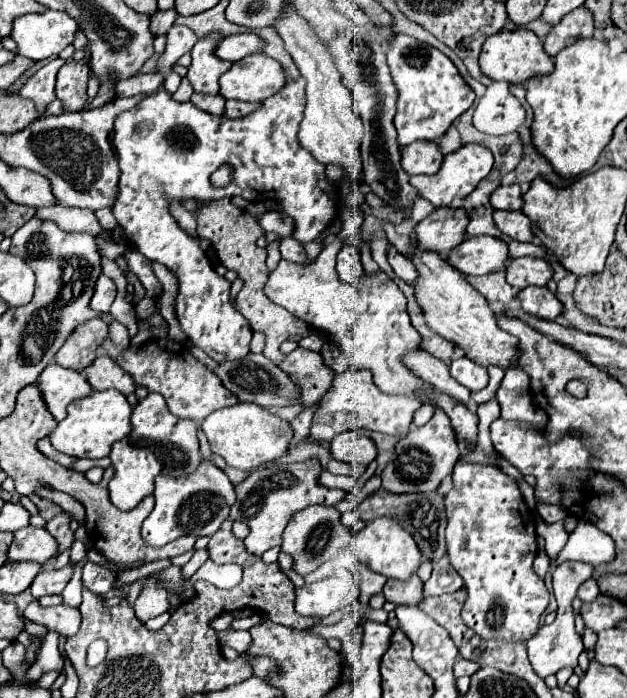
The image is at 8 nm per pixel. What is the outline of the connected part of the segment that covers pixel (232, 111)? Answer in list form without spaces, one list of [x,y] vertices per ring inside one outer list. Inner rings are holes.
[[[228,101],[226,103],[226,115],[230,119],[240,119],[248,113],[254,113],[260,107],[260,103],[244,103],[244,101]]]

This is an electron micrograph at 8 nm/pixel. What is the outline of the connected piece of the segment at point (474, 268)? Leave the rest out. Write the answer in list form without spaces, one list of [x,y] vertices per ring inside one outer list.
[[[468,237],[454,247],[446,259],[464,275],[486,275],[504,271],[508,257],[508,245],[496,237]]]

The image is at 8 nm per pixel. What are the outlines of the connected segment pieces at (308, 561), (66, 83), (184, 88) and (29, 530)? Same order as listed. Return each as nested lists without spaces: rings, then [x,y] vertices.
[[[312,505],[292,515],[292,521],[288,521],[282,537],[282,551],[286,555],[292,555],[294,569],[300,575],[314,571],[318,565],[332,559],[340,549],[348,545],[350,545],[350,535],[340,521],[340,511],[336,507],[324,507],[324,505]]]
[[[88,57],[76,63],[66,63],[58,71],[58,81],[56,81],[56,95],[64,103],[66,111],[82,111],[88,95],[86,95],[86,85],[88,85]]]
[[[184,77],[184,79],[182,79],[182,83],[180,83],[180,87],[178,87],[178,91],[174,93],[174,97],[176,97],[178,101],[190,101],[192,93],[194,93],[192,83],[190,83],[190,81]]]
[[[28,525],[14,533],[14,541],[8,549],[8,559],[10,561],[34,561],[34,563],[46,565],[56,553],[58,553],[56,539],[46,529]]]

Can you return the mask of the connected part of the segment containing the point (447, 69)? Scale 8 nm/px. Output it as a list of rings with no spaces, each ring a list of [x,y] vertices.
[[[394,35],[390,41],[388,67],[398,87],[398,111],[394,125],[400,147],[414,141],[434,141],[442,137],[474,101],[474,91],[466,85],[452,59],[436,47],[420,43],[408,35]]]

